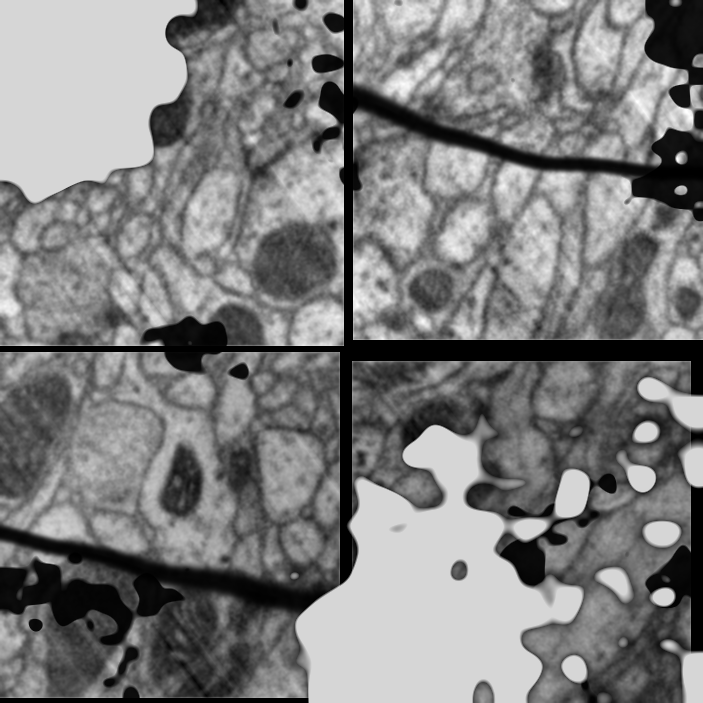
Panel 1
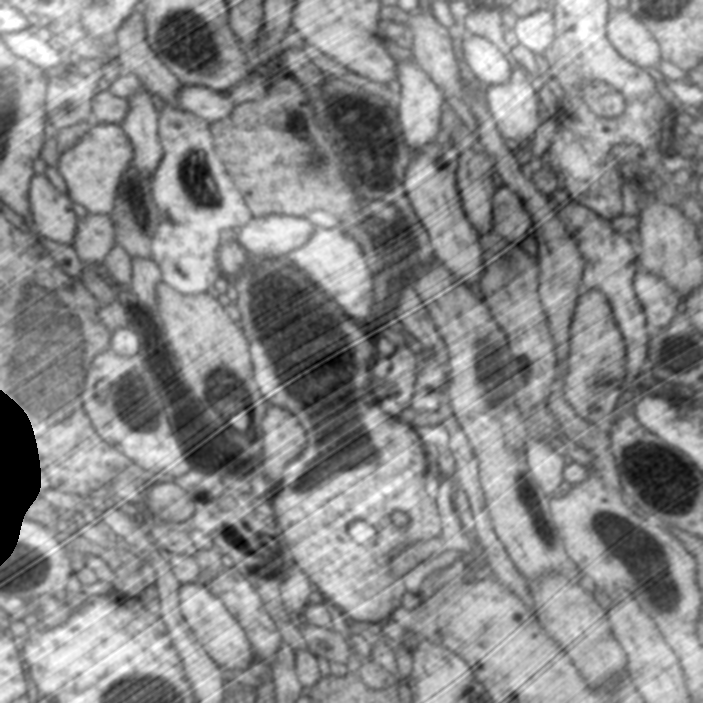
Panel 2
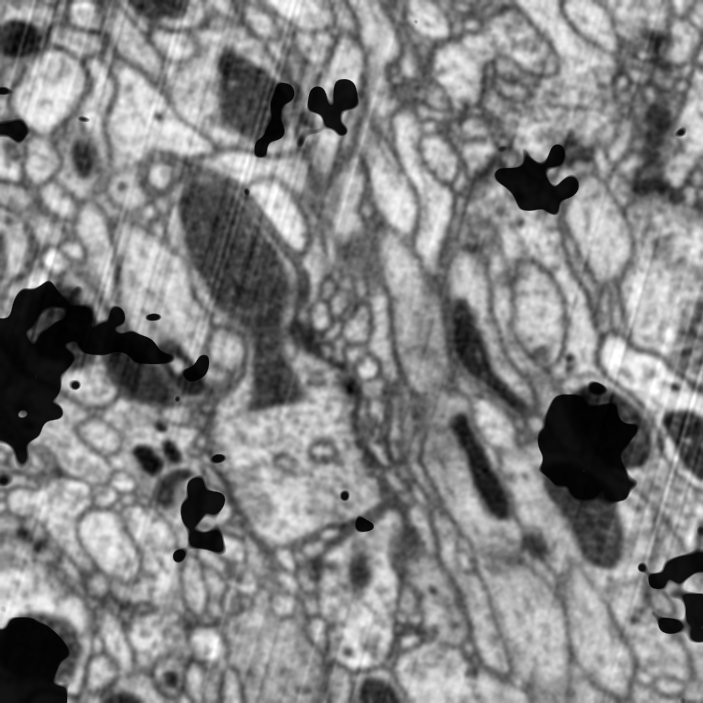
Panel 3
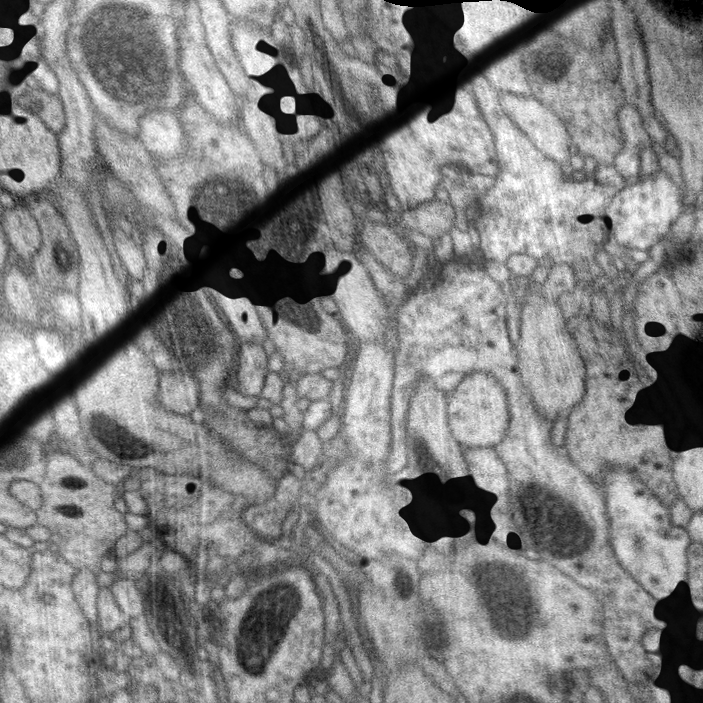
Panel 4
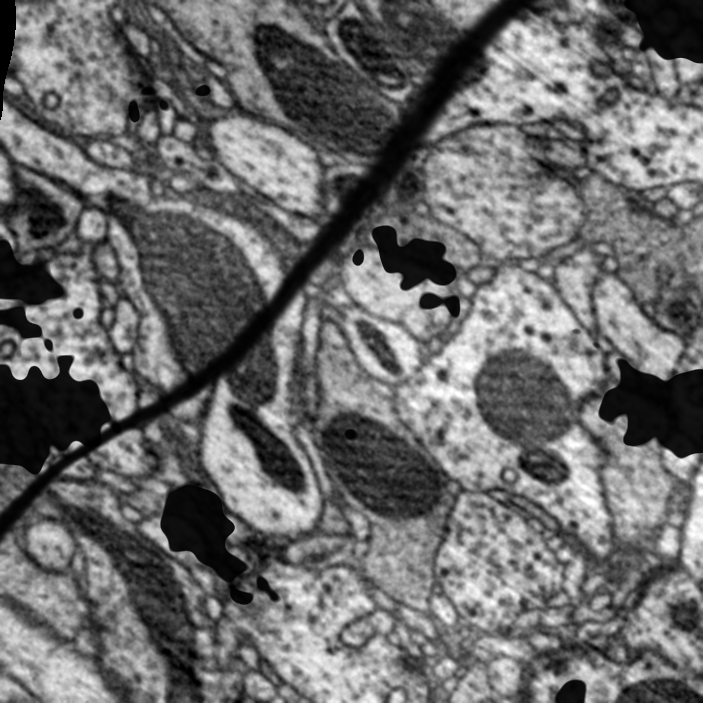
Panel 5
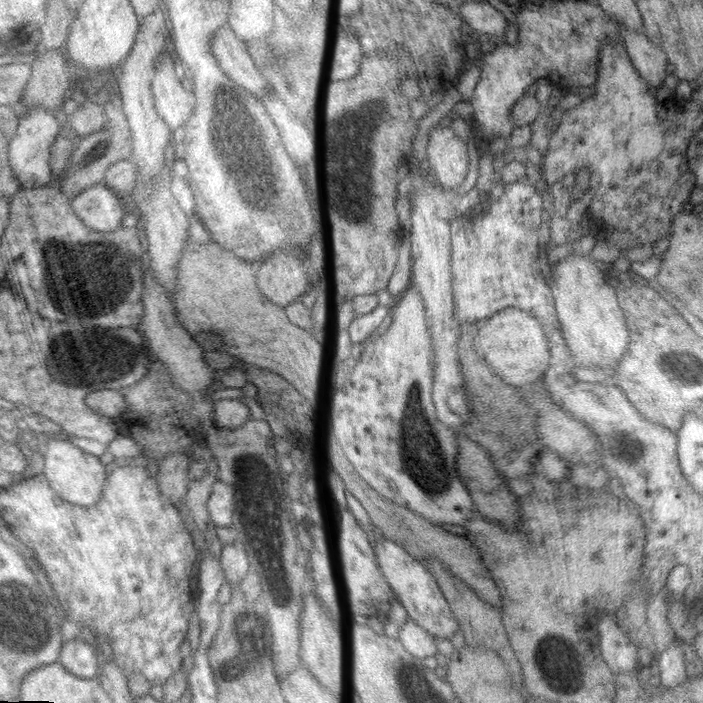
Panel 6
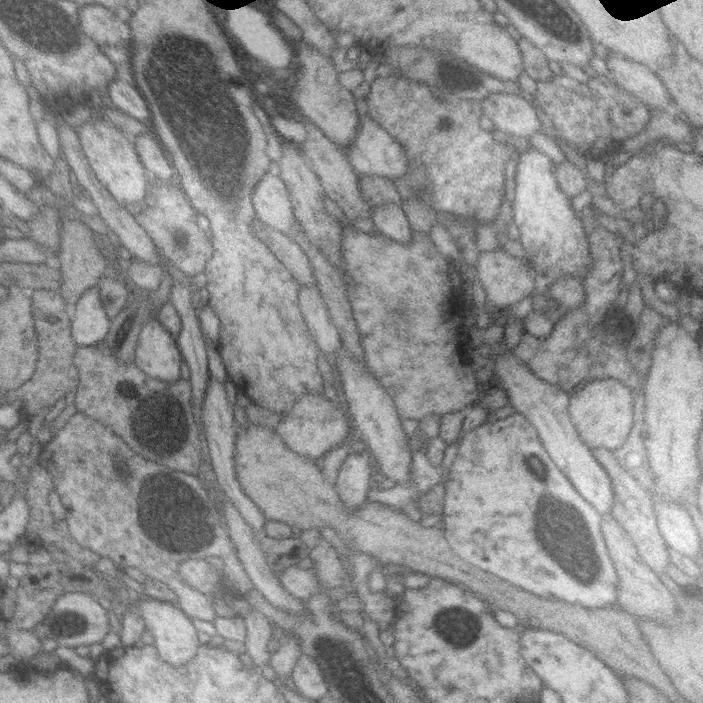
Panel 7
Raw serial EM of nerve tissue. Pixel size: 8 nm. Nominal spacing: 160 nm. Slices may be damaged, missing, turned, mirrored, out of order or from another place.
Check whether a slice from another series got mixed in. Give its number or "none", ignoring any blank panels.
5

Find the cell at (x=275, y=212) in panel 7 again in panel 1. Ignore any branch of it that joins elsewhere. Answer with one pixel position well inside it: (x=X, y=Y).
(x=195, y=390)

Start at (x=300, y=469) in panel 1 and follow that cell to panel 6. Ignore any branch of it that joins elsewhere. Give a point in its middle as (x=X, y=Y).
(x=103, y=33)

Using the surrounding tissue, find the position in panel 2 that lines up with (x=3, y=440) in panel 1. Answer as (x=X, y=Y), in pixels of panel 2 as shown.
(x=385, y=136)

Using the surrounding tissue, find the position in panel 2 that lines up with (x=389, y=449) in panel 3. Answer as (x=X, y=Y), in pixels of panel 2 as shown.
(x=462, y=517)

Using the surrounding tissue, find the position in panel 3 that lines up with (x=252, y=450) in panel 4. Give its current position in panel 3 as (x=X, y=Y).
(x=309, y=397)

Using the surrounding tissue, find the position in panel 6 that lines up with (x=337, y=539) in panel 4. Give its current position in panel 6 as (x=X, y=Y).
(x=366, y=462)

